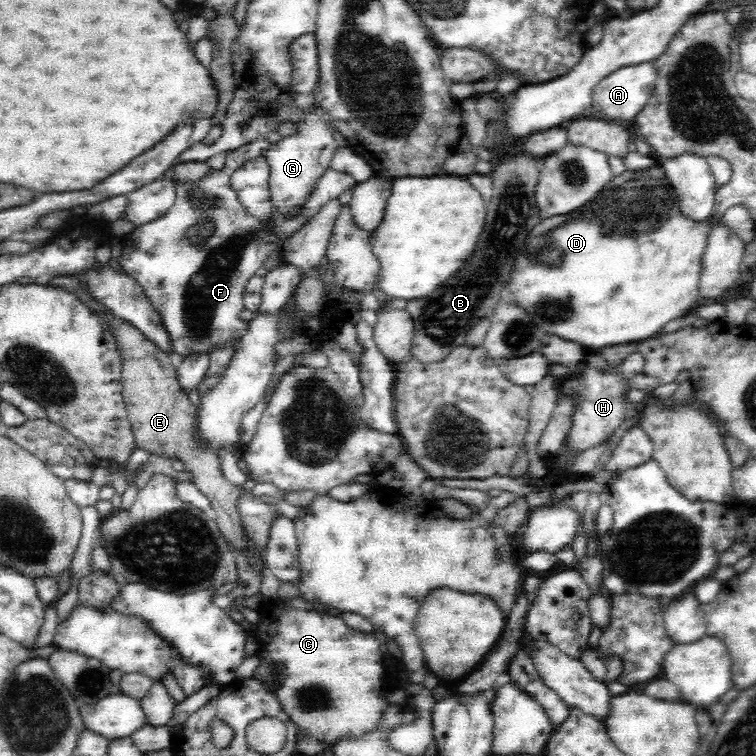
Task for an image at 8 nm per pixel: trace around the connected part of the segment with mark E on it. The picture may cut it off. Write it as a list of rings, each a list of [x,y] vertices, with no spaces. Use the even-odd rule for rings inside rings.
[[[106,307],[100,310],[99,317],[114,335],[121,356],[121,393],[134,433],[136,448],[182,461],[185,471],[194,475],[193,484],[211,501],[213,517],[222,537],[230,548],[241,552],[247,558],[254,572],[262,574],[262,561],[254,555],[254,551],[248,549],[254,543],[246,535],[238,514],[238,502],[245,491],[242,487],[234,487],[226,481],[222,475],[218,453],[198,445],[194,429],[194,422],[197,419],[196,407],[178,383],[178,373],[168,357],[169,354],[162,352],[132,323],[116,317]]]

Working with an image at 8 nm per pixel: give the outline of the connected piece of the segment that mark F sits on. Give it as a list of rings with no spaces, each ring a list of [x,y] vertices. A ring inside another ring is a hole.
[[[260,138],[230,151],[222,168],[210,168],[210,172],[193,184],[174,180],[172,208],[164,216],[135,227],[131,233],[117,240],[121,243],[122,255],[114,267],[142,285],[146,298],[150,298],[150,303],[162,315],[173,352],[184,357],[196,353],[209,354],[218,343],[238,339],[234,344],[235,353],[248,328],[248,322],[242,321],[239,315],[246,309],[242,295],[248,279],[262,268],[271,253],[280,253],[281,243],[297,233],[324,203],[338,199],[342,192],[357,185],[351,175],[326,170],[314,184],[314,192],[302,206],[302,212],[285,218],[274,210],[272,224],[264,224],[243,208],[229,180],[231,174],[245,162],[258,156],[264,157],[270,145],[266,139]],[[194,188],[215,203],[209,207],[196,207],[188,197]],[[205,219],[212,221],[212,234],[200,244],[187,240],[185,232]]]

